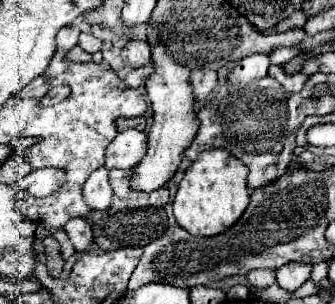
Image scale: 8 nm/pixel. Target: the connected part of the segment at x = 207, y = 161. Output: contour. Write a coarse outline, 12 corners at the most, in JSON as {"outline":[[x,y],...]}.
{"outline":[[200,152],[174,198],[178,224],[214,236],[250,200],[246,164]]}

